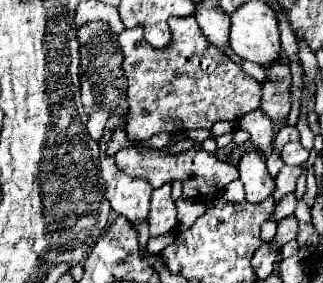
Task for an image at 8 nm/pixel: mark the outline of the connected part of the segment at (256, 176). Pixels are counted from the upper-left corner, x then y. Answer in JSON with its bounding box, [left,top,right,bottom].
[238,152,274,202]

